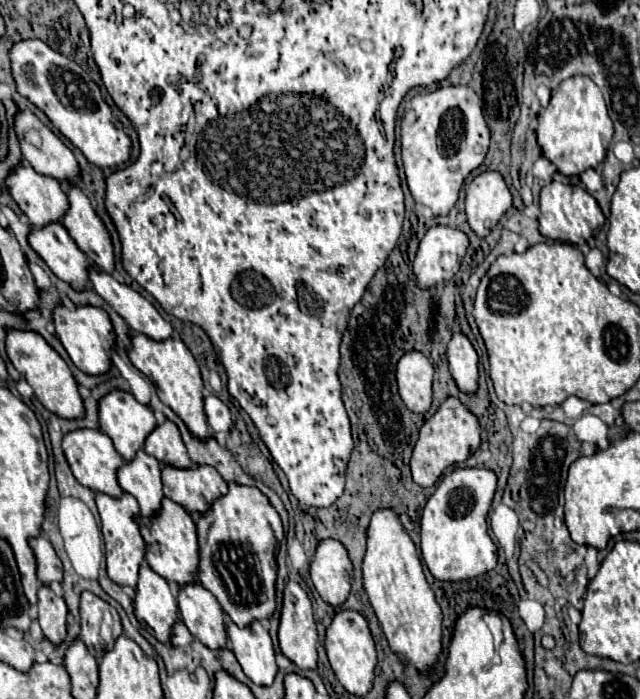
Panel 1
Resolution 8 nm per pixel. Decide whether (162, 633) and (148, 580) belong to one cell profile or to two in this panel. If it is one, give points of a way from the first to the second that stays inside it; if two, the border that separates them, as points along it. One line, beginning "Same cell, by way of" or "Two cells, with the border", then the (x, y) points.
Same cell, by way of (151, 620)

